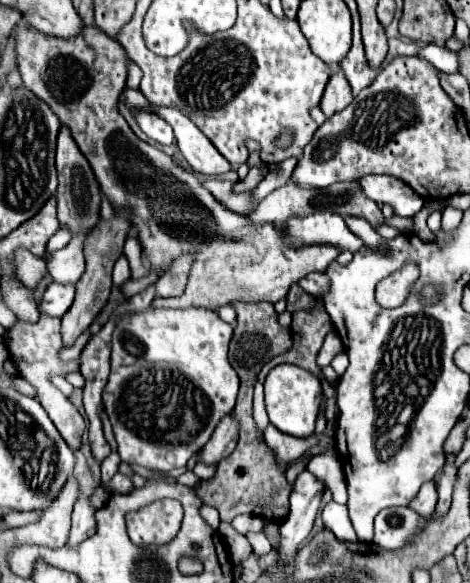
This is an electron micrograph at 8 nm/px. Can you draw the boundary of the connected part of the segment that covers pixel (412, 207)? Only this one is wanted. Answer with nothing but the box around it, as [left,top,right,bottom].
[360,176,424,216]

